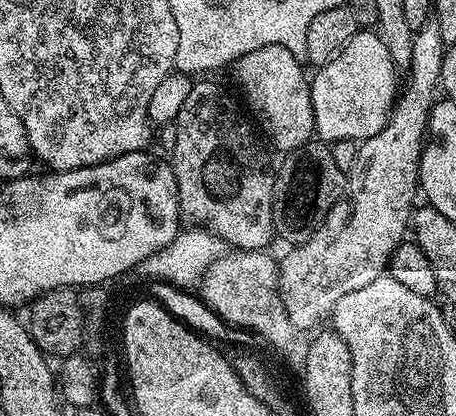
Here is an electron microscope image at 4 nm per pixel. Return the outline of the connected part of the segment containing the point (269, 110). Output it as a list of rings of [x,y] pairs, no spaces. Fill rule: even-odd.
[[[265,46],[256,52],[248,52],[233,67],[234,74],[238,77],[238,82],[242,85],[242,90],[246,93],[246,102],[254,109],[256,117],[262,121],[262,126],[266,129],[266,134],[270,137],[270,142],[281,152],[298,150],[305,146],[307,142],[315,137],[314,113],[312,112],[312,96],[310,95],[310,78],[302,71],[303,63],[288,48],[279,46]]]

